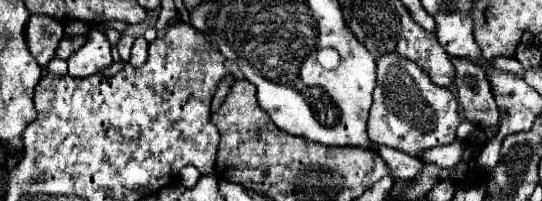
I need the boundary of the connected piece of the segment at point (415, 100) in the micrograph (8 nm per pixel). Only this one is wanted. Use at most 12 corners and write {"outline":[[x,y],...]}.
{"outline":[[377,60],[369,140],[419,156],[461,124],[449,88]]}

